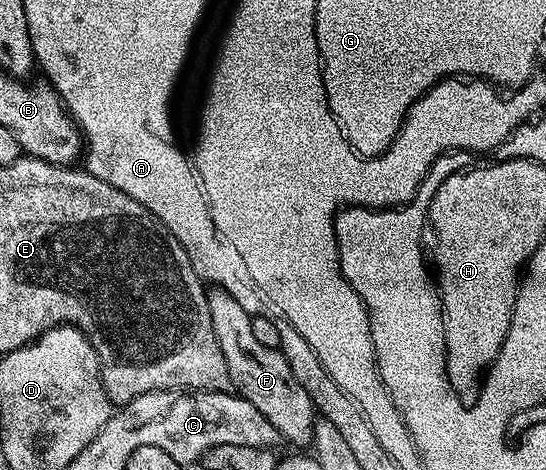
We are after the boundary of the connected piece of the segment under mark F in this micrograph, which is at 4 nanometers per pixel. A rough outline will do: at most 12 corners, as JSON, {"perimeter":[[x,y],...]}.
{"perimeter":[[224,288],[207,305],[232,389],[310,445],[317,409],[278,348]]}

